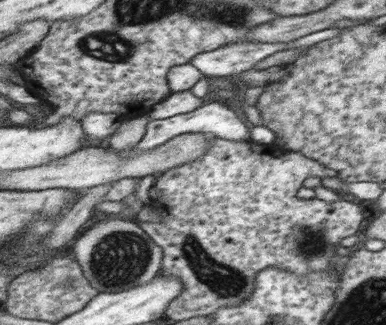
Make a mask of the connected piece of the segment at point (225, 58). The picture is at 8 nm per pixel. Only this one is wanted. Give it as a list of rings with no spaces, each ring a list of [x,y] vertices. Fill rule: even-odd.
[[[246,40],[197,55],[192,60],[192,64],[203,71],[206,76],[228,77],[238,75],[242,71],[255,69],[256,63],[264,61],[266,57],[274,55],[276,51],[287,49],[291,42],[252,43]]]

